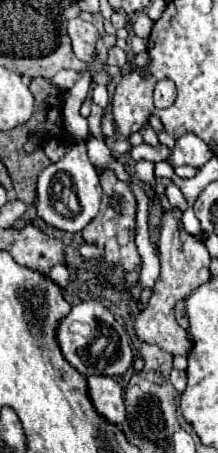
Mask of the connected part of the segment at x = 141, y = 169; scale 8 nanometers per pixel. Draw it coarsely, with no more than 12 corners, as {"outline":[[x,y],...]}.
{"outline":[[153,162],[136,163],[136,177],[144,181],[154,195],[156,177],[152,175]]}

